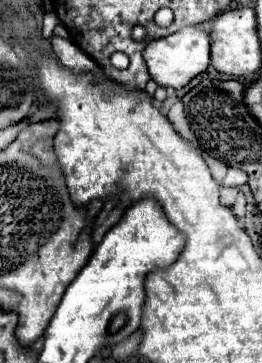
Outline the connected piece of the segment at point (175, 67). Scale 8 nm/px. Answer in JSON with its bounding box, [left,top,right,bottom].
[144,26,210,90]

